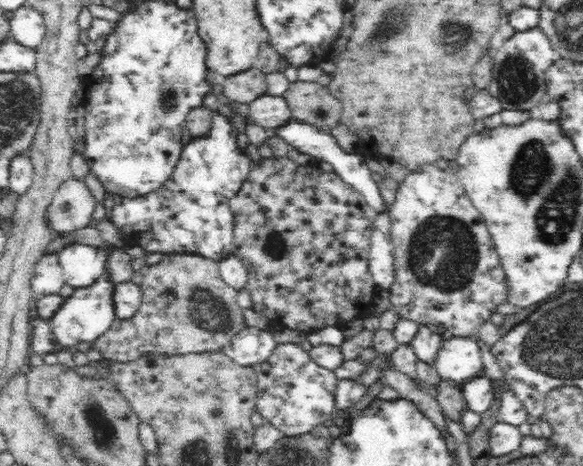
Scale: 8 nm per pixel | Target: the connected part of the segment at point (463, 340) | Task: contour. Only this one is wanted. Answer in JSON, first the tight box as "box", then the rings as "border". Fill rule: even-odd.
{"box":[435,335,483,384],"border":[[[454,335],[442,341],[435,362],[439,378],[461,384],[483,373],[481,345],[473,337]]]}

